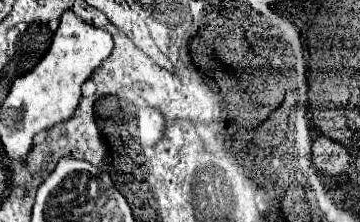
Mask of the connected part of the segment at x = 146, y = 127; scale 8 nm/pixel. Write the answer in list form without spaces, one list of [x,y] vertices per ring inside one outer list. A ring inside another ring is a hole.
[[[146,107],[140,111],[140,141],[144,145],[154,147],[162,135],[164,135],[164,115],[154,109],[154,107]]]

